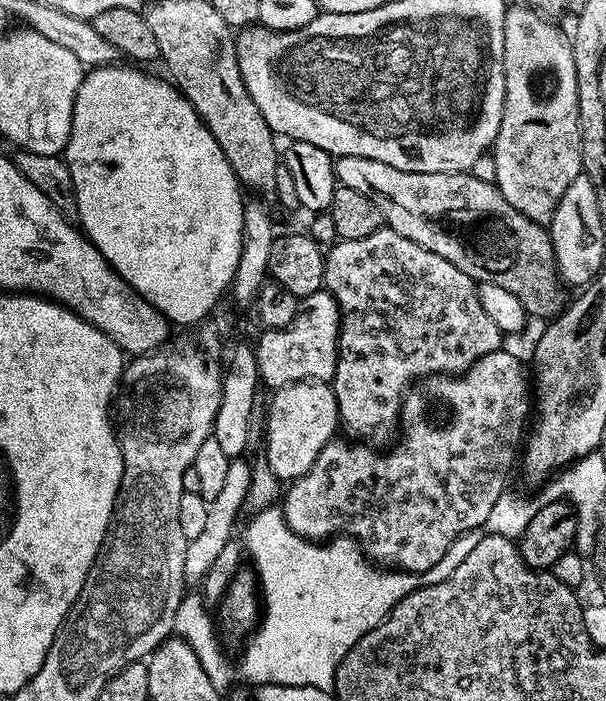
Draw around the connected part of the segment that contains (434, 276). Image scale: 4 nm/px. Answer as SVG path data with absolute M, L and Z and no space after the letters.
M390 227L379 228L366 238L333 244L324 258L324 288L340 307L336 369L330 383L342 432L377 450L387 449L397 439L397 429L395 432L392 427L397 427L400 419L404 393L417 380L433 374L465 372L478 358L501 351L502 334L482 310L477 281L462 274L454 262L438 258L438 254L410 242L410 238L402 238Z

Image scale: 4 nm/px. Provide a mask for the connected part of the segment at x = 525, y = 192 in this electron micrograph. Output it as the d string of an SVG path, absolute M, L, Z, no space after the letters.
M509 7L504 13L502 38L502 70L506 80L502 124L494 145L497 162L495 185L502 198L526 214L536 224L547 225L558 206L558 198L566 194L566 186L582 174L580 166L580 131L578 130L578 82L574 79L572 42L555 28L553 21L533 8Z

